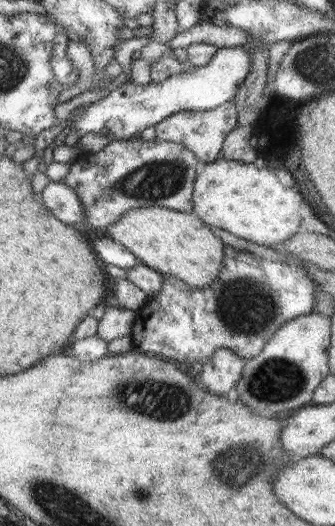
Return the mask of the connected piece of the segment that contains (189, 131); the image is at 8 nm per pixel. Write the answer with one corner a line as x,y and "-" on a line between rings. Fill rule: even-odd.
233,101
207,111
180,111
154,125
156,140
179,143
192,151
201,161
206,164
211,163
221,158
221,150
227,135
238,127
237,114
239,111

